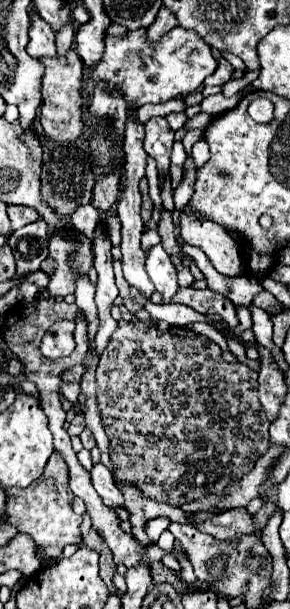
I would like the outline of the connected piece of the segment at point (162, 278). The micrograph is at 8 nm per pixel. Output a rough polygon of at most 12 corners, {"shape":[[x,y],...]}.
{"shape":[[162,245],[150,247],[146,267],[154,287],[168,301],[178,279]]}

